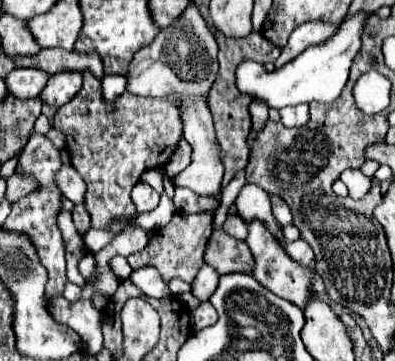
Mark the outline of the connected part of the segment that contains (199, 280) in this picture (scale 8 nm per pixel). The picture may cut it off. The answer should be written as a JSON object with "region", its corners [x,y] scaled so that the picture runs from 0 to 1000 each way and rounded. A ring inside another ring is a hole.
{"region":[[[511,737],[506,748],[501,748],[501,759],[496,759],[496,770],[486,776],[486,814],[506,831],[506,837],[516,837],[516,831],[527,831],[532,825],[532,814],[547,803],[547,787],[552,787],[552,759],[537,748],[537,737]]]}

